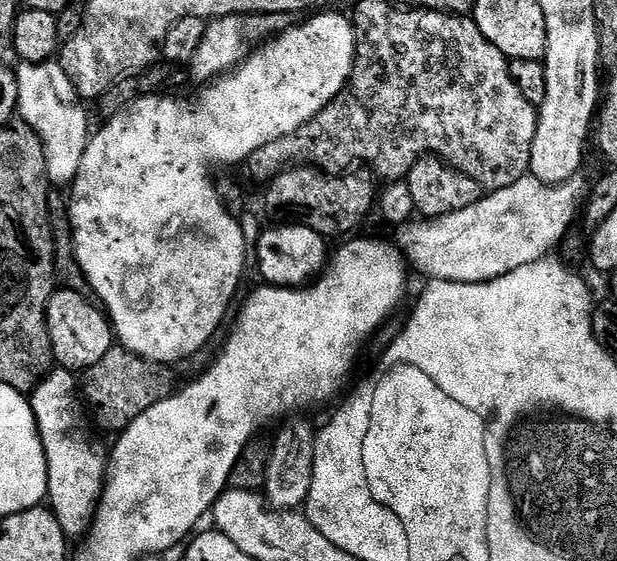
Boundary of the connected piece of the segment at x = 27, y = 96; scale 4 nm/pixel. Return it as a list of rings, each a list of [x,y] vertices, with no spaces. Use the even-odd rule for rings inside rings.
[[[61,63],[23,64],[16,68],[18,77],[17,115],[27,129],[42,142],[42,152],[46,155],[45,179],[54,184],[73,185],[86,146],[92,139],[92,132],[86,129],[86,112],[78,91],[72,86],[68,74],[64,74]]]

